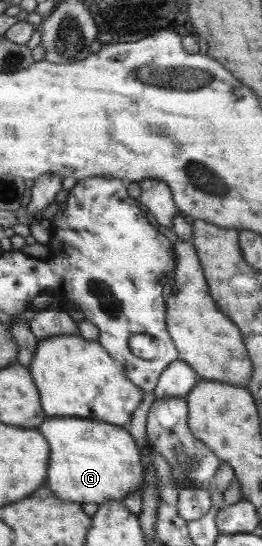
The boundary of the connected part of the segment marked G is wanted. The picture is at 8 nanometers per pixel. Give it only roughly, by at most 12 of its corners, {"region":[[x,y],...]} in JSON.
{"region":[[47,417],[61,500],[123,501],[143,487],[127,427]]}

